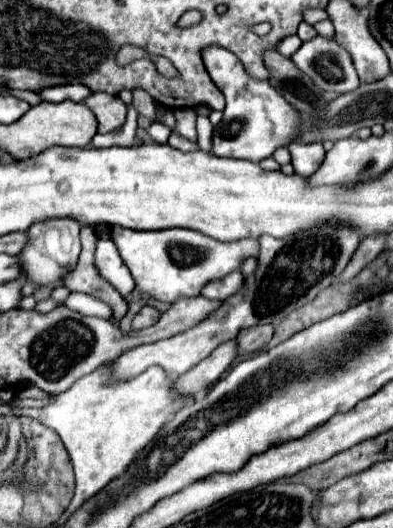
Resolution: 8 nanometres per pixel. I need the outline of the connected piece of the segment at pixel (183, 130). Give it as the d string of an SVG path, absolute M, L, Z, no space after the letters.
M175 109L176 119L175 131L182 137L192 141L197 141L196 118L197 114L193 109Z

